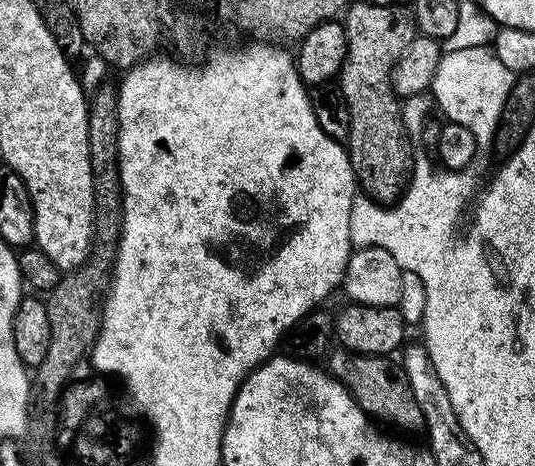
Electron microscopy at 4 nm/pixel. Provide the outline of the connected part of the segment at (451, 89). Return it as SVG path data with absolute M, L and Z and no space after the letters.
M489 47L472 50L452 50L445 53L436 69L432 93L440 111L451 124L470 128L479 145L493 141L494 129L498 127L500 110L510 93L512 73L494 56Z

